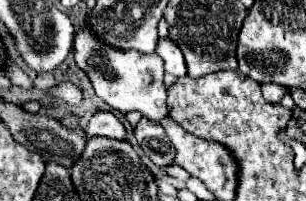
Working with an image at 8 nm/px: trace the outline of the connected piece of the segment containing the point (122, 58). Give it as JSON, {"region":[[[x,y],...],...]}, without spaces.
{"region":[[[84,23],[74,33],[74,61],[90,77],[96,95],[102,101],[106,101],[112,109],[120,113],[138,111],[152,121],[160,121],[168,115],[166,87],[162,83],[164,61],[160,59],[160,55],[156,53],[146,55],[140,51],[132,51],[132,49],[124,51],[124,49],[112,47],[100,41],[100,37]]]}

